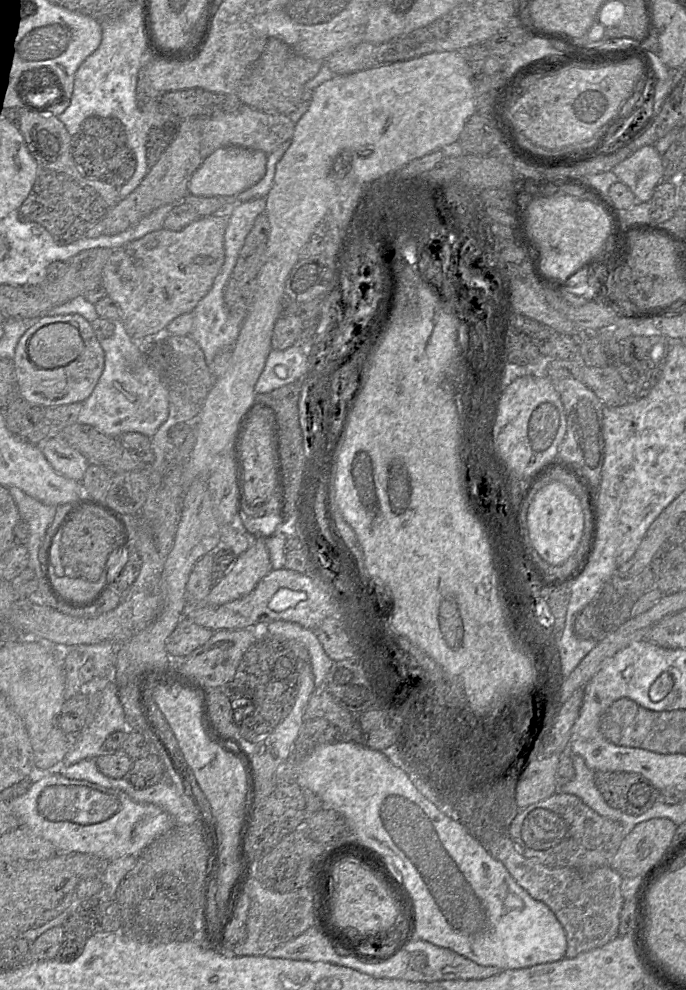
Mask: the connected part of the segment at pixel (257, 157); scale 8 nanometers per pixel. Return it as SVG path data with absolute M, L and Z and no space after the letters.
M237 146L222 147L205 158L194 172L188 191L194 196L235 197L258 183L266 173L267 154Z

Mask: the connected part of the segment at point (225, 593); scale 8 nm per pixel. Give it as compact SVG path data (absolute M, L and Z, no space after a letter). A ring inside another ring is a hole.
M254 539L249 549L238 556L231 571L212 587L204 604L199 605L219 606L252 592L273 570L265 539Z

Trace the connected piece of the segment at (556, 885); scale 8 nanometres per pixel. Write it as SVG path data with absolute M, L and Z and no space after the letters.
M501 835L485 845L490 855L504 864L514 880L531 897L543 902L553 911L565 930L567 940L565 958L572 959L583 952L602 947L618 936L619 918L625 900L621 893L623 877L612 867L609 865L596 869L547 867L538 861L525 857L508 835Z

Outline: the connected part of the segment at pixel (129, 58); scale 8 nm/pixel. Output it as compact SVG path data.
M136 4L116 19L100 21L102 42L99 48L85 59L75 73L74 87L68 108L58 117L70 137L79 135L82 122L90 117L116 118L124 127L126 147L135 155L136 170L129 182L119 190L119 201L127 198L142 182L149 167L146 157L148 133L155 126L176 119L158 102L139 107L136 100L138 73L147 64L148 54L142 29L140 5Z

